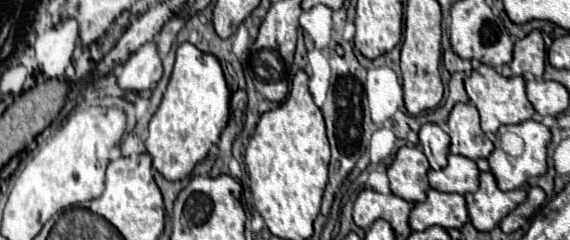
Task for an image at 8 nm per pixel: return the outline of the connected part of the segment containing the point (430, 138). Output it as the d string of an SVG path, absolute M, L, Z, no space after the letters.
M425 123L419 130L419 144L431 169L443 169L447 165L449 135L435 123Z

